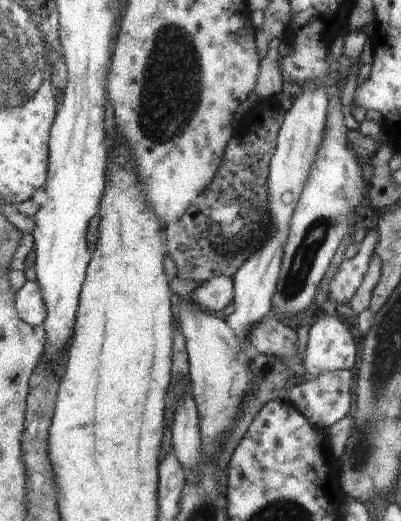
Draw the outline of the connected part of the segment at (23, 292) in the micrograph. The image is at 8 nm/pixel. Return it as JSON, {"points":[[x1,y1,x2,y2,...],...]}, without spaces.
{"points":[[26,281,19,288,17,296,17,309,23,321,30,326,41,326,48,315,45,297,42,296,41,284,38,281]]}

